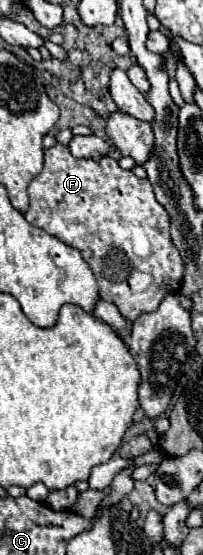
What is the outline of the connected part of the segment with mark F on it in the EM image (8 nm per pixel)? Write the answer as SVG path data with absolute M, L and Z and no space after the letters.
M56 144L44 152L44 170L30 182L28 196L30 208L24 218L32 226L46 230L64 244L76 248L98 280L100 298L114 304L126 320L134 322L140 314L154 312L164 296L180 292L184 262L170 238L170 216L154 198L152 184L140 180L132 170L122 170L114 158L74 158L68 146Z

